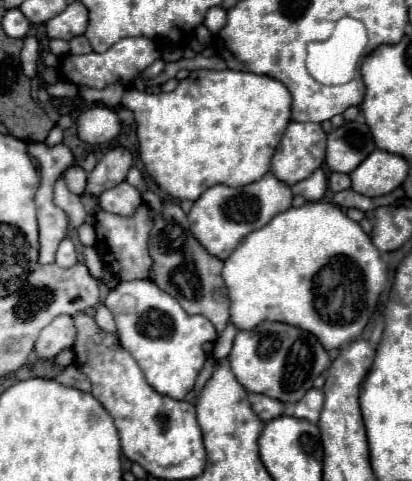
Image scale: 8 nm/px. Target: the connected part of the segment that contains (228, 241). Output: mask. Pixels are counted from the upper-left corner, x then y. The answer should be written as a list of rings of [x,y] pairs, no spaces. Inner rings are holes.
[[[267,173],[259,181],[245,187],[235,187],[235,189],[227,185],[209,187],[193,203],[187,217],[193,237],[207,249],[207,253],[225,261],[247,233],[261,229],[263,225],[267,225],[267,221],[271,221],[271,217],[275,217],[275,213],[281,213],[283,209],[291,207],[293,207],[291,187],[277,181],[273,173]]]

